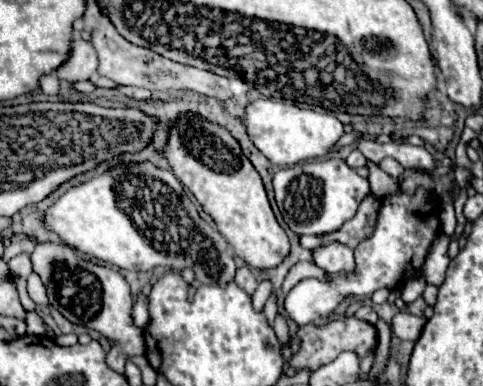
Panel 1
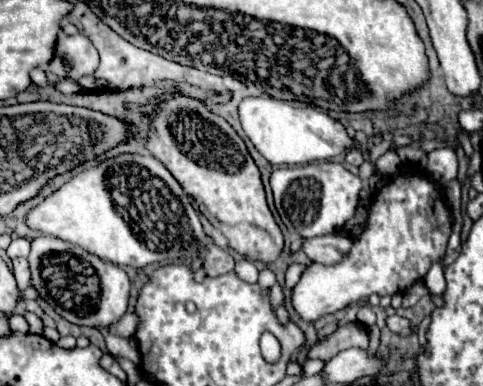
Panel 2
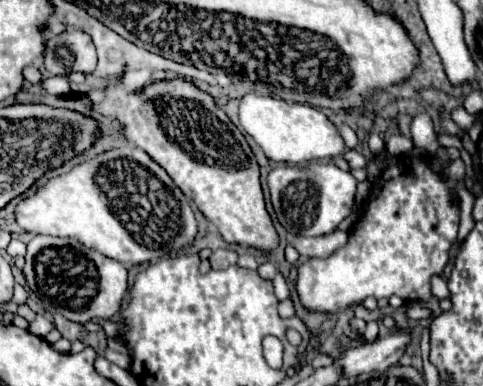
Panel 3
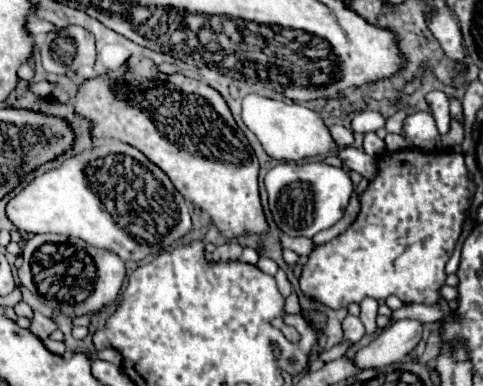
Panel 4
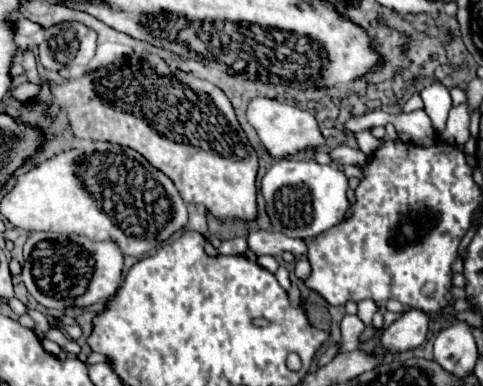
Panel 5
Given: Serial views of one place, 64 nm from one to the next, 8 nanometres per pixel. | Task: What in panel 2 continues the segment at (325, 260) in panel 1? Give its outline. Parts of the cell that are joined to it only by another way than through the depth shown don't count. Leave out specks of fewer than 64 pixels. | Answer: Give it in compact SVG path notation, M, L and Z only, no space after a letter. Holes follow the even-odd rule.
M338 232L338 234L308 238L308 240L304 240L302 250L312 262L334 264L350 250L350 246L352 246L352 238Z

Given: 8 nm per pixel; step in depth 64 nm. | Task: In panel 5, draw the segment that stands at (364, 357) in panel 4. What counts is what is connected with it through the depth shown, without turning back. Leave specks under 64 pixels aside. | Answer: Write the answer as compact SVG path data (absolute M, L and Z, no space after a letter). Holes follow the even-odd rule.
M408 308L406 312L400 314L400 318L392 322L390 328L382 332L380 338L382 348L392 354L414 350L426 342L428 326L430 326L430 316L426 312Z

